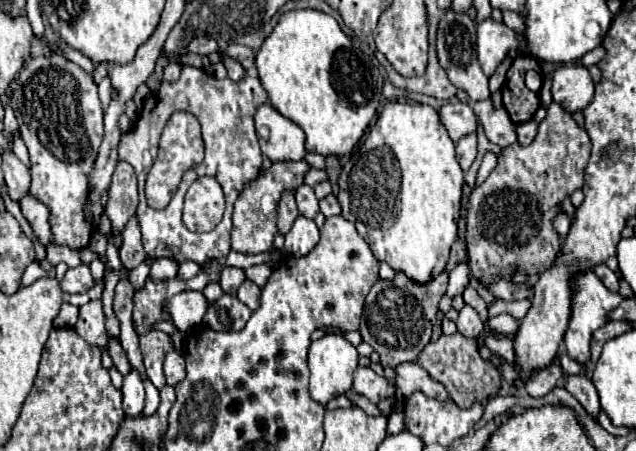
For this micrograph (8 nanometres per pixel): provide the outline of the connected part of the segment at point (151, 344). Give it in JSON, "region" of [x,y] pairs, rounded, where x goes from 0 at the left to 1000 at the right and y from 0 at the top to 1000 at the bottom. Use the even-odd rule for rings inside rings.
{"region":[[[233,734],[220,743],[220,778],[226,792],[230,831],[248,863],[261,849],[258,827],[255,827],[255,805],[258,805],[261,783],[270,774],[274,774],[270,747],[261,743],[258,734]]]}

